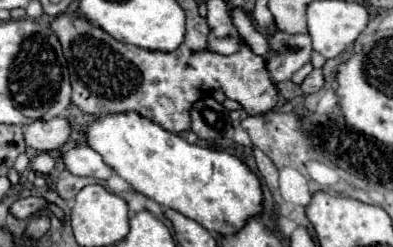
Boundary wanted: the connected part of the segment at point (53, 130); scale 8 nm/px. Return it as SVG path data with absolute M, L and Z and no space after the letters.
M66 118L34 120L24 128L24 140L30 148L40 152L56 150L70 140L70 126Z

